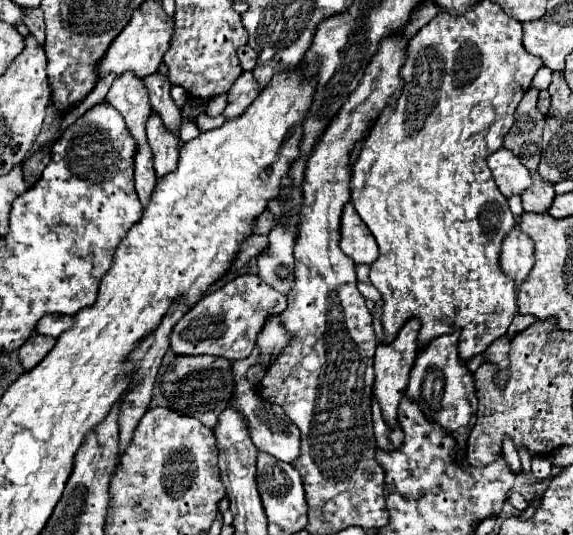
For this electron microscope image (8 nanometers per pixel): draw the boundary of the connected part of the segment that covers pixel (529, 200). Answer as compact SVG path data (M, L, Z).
M537 172L531 174L533 178L533 184L531 188L527 188L521 198L523 198L523 210L525 212L537 212L537 214L543 214L549 210L549 206L553 204L553 198L555 198L555 190L553 190L553 184L543 180Z

